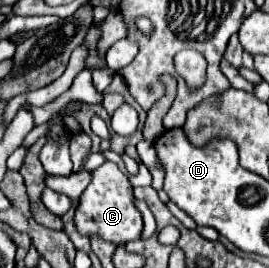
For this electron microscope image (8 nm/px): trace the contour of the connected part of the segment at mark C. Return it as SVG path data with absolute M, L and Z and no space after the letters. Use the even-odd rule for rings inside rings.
M105 162L91 174L93 178L89 182L89 188L83 192L75 212L77 230L85 236L99 234L101 238L107 238L109 242L115 242L119 246L123 246L123 242L131 242L139 238L143 230L143 218L133 204L133 194L131 194L133 188L127 174L115 162Z

